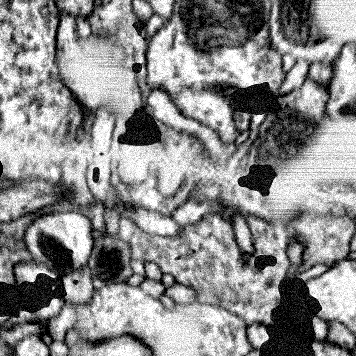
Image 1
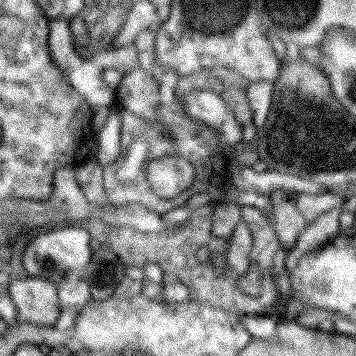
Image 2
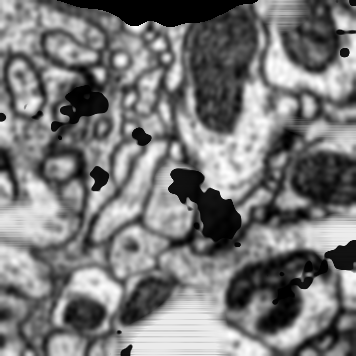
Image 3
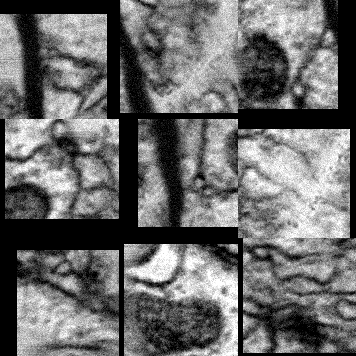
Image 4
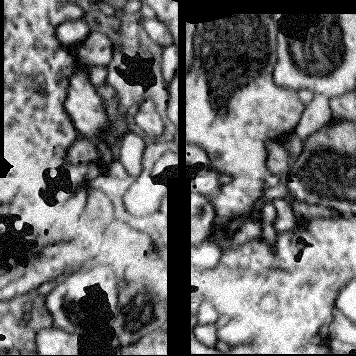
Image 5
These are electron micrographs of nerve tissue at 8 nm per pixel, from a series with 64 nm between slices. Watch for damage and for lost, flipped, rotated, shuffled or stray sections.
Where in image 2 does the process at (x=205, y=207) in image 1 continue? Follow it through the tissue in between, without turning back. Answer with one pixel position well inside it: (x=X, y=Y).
(x=178, y=216)

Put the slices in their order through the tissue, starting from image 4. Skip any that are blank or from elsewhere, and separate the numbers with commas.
4, 3, 5, 1, 2

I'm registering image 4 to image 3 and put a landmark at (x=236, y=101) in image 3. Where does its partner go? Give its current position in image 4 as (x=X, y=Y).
(x=189, y=309)

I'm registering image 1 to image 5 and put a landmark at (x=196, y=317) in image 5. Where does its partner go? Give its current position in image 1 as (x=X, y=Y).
(x=146, y=274)

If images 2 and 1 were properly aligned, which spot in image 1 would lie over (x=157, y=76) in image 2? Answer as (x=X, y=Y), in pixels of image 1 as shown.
(x=151, y=78)

